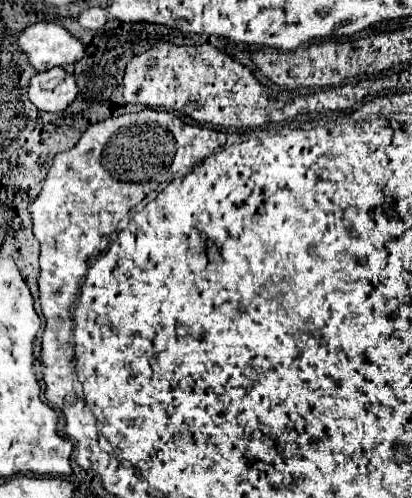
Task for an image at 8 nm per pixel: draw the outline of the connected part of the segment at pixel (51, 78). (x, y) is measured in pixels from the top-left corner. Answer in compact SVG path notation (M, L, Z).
M63 68L39 72L29 82L29 100L43 112L61 112L77 98L77 82Z

